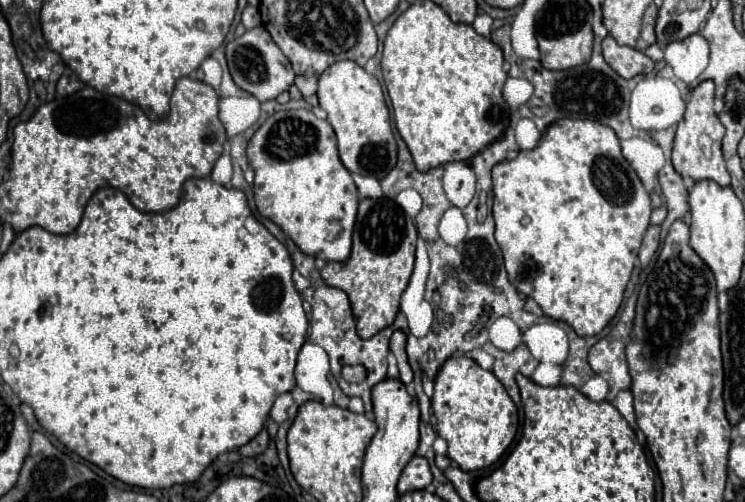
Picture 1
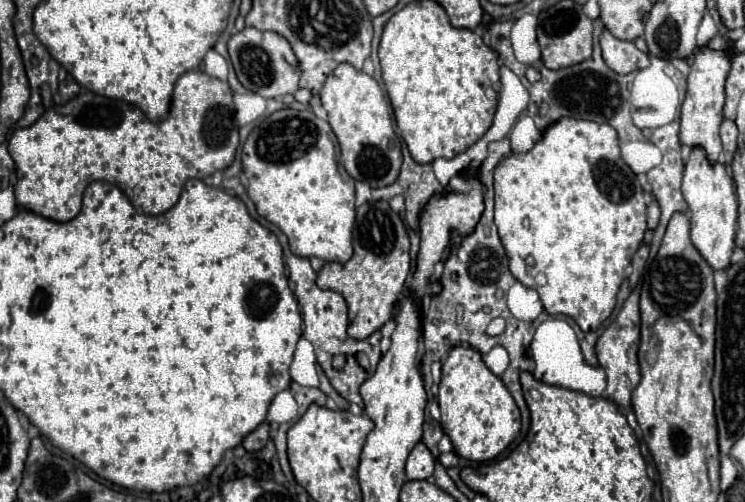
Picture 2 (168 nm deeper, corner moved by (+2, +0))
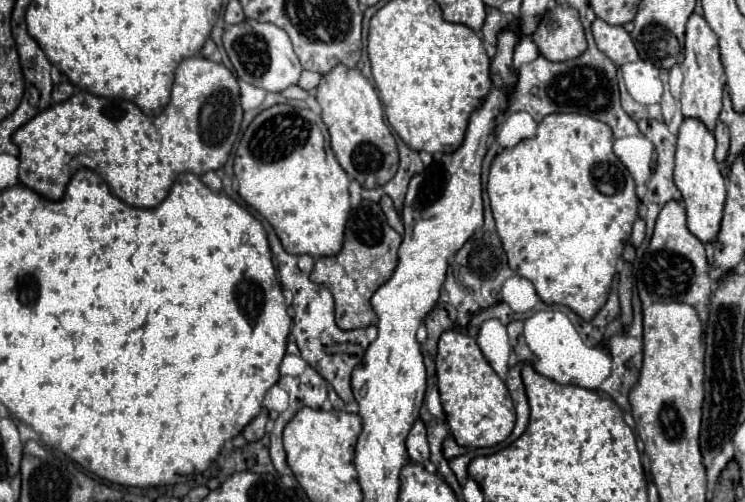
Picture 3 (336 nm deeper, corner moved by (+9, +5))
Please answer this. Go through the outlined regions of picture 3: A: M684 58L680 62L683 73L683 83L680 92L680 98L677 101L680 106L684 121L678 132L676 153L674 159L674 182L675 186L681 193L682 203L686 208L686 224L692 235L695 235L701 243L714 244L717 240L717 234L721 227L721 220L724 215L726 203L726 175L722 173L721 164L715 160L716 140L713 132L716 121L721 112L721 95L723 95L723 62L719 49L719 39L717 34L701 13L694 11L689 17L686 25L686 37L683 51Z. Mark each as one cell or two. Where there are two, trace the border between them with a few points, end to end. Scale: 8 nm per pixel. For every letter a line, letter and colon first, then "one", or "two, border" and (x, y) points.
A: two, border (685, 118), (692, 117), (697, 119), (711, 132)

